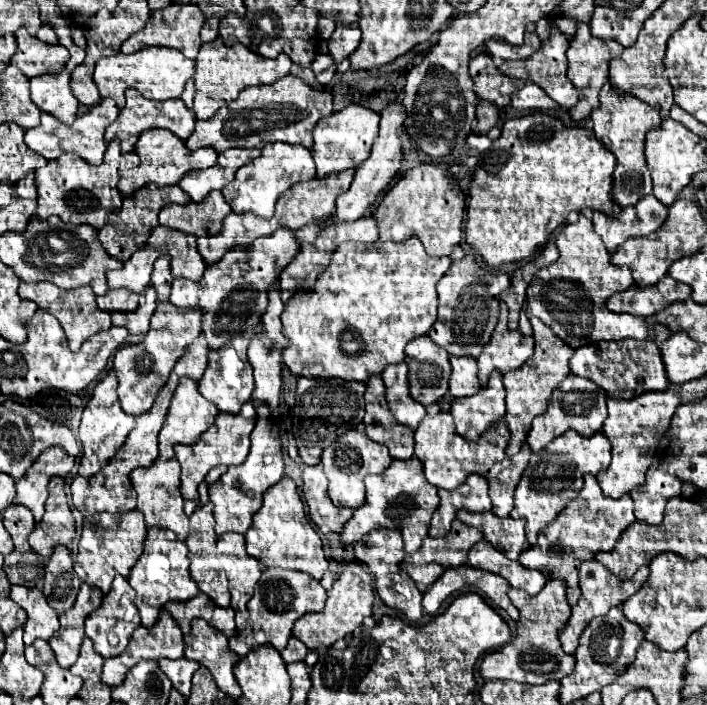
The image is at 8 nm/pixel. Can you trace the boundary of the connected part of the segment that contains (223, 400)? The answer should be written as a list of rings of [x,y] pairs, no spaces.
[[[258,324],[252,332],[246,334],[238,334],[236,338],[232,338],[226,346],[212,350],[210,352],[210,364],[206,368],[206,374],[202,376],[202,380],[198,382],[200,386],[200,394],[208,400],[212,400],[222,412],[238,412],[240,406],[252,398],[252,366],[248,362],[248,346],[250,340],[262,331],[261,324]]]

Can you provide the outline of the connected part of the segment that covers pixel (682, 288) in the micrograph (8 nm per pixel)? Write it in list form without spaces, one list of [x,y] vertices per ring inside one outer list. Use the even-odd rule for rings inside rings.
[[[666,274],[654,286],[630,286],[620,294],[612,294],[606,300],[606,306],[612,312],[652,316],[658,310],[670,306],[670,302],[678,302],[682,298],[688,298],[690,294],[690,286],[676,282],[674,278],[670,278],[670,274]]]

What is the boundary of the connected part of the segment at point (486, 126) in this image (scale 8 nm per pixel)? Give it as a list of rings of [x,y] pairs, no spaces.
[[[482,100],[478,104],[478,122],[472,128],[472,134],[486,136],[490,132],[490,128],[496,126],[498,122],[500,122],[500,108],[496,104],[492,104],[492,102]]]

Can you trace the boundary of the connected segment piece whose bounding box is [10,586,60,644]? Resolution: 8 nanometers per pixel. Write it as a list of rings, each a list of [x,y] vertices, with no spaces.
[[[12,586],[10,598],[22,606],[28,614],[28,620],[24,624],[24,642],[30,644],[36,638],[48,640],[54,636],[60,628],[56,610],[46,602],[40,588],[26,588],[26,586]]]

